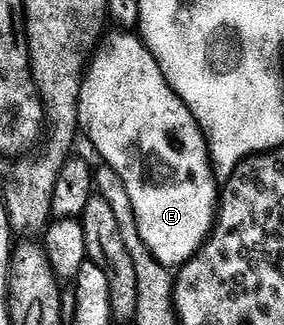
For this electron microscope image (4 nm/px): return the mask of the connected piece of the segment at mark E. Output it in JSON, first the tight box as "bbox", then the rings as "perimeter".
{"bbox":[78,32,219,269],"perimeter":[[[117,32],[114,36],[104,37],[89,61],[82,82],[78,118],[80,127],[85,132],[89,131],[94,150],[105,159],[102,161],[123,178],[123,186],[127,186],[127,194],[135,210],[139,234],[147,250],[151,250],[154,258],[165,268],[180,269],[205,245],[213,231],[219,207],[219,180],[209,158],[209,141],[205,139],[199,122],[179,94],[175,94],[159,62],[145,47],[140,35],[128,36],[125,32]]]}

